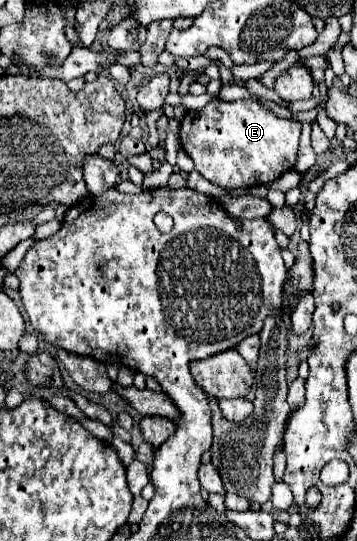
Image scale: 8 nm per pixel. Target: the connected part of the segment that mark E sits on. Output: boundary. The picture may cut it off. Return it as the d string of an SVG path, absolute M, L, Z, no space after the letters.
M213 98L201 110L189 110L181 120L181 146L193 158L195 170L229 190L271 184L297 162L301 122L279 118L255 100L225 102Z

